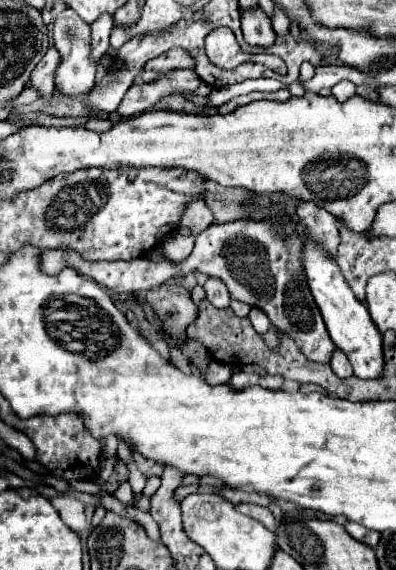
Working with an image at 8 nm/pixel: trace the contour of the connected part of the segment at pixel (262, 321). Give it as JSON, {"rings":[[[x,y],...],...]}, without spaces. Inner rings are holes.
{"rings":[[[252,307],[252,309],[250,309],[248,319],[252,321],[252,325],[254,325],[254,329],[256,329],[258,333],[266,333],[266,331],[270,329],[270,319],[268,319],[258,307]]]}

